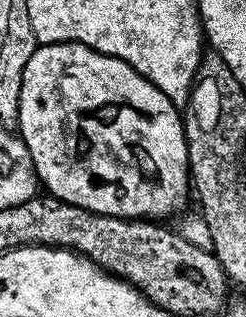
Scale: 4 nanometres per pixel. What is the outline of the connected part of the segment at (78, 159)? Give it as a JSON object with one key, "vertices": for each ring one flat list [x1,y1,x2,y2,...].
{"vertices":[[56,42,46,46,38,45,37,51,27,60,27,68,23,68,23,88,19,96,19,116,17,117,19,137,33,157,33,167,37,173,38,183,45,186,52,197,61,202,75,204,79,208,87,208,96,214,106,214,116,218,139,218,142,220,165,220,168,214,176,215,186,209,185,201,191,198,189,180,189,157,187,156,187,140,185,139,185,123,182,111,151,84,131,64,119,60,115,56,107,56,95,48,87,48,78,42]]}

